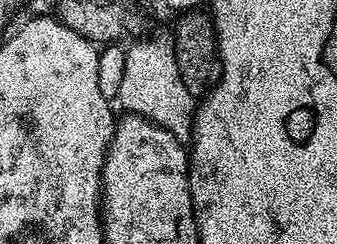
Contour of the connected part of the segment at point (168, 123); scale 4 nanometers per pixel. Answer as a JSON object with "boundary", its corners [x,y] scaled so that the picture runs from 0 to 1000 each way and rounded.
{"boundary":[[[499,135],[427,156],[371,205],[365,344],[353,344],[344,414],[359,418],[362,455],[448,492],[528,574],[558,570],[573,545],[579,389],[555,377],[555,344],[543,344],[543,311],[531,311],[513,160]]]}

